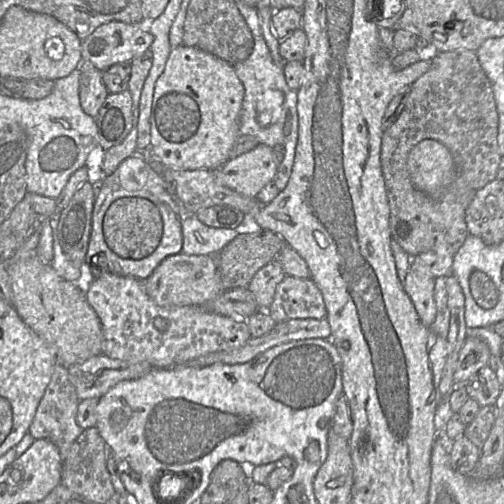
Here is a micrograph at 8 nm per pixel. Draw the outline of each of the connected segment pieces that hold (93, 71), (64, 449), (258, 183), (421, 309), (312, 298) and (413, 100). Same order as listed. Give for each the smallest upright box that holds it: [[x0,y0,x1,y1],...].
[[78,60,109,118],[28,362,83,459],[217,144,277,198],[403,265,436,327],[266,275,327,324],[380,49,501,257]]

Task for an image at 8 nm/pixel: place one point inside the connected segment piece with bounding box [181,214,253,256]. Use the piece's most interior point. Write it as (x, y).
(198, 239)

